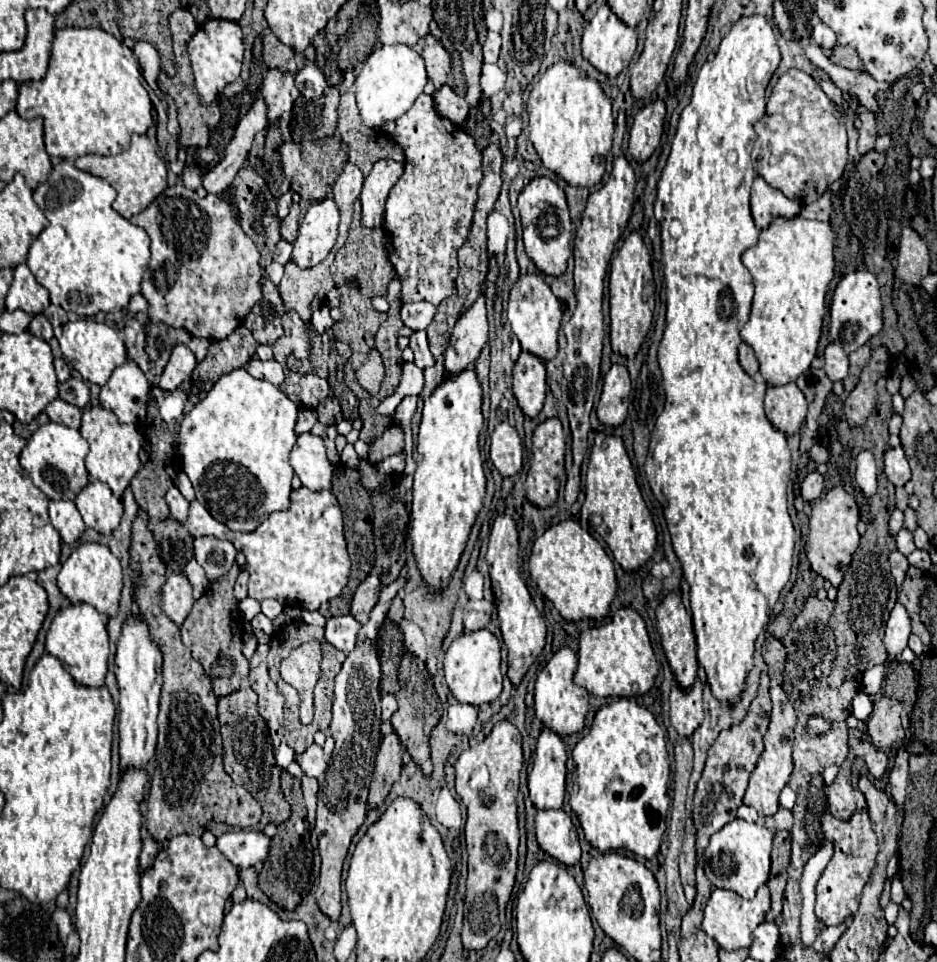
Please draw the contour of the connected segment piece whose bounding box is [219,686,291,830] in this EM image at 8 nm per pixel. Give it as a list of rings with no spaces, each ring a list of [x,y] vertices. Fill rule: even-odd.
[[[247,686],[239,688],[227,696],[219,698],[219,722],[221,722],[221,736],[223,736],[223,760],[225,772],[233,778],[235,784],[247,788],[255,800],[259,800],[263,816],[257,824],[257,830],[263,830],[267,824],[281,824],[289,818],[291,810],[287,800],[283,798],[279,786],[281,768],[275,764],[273,746],[269,742],[269,732],[265,720],[257,714],[257,694]]]

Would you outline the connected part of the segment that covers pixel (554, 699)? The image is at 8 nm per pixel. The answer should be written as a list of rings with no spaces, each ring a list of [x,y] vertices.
[[[561,648],[539,672],[535,682],[535,716],[543,722],[545,728],[553,730],[559,736],[571,736],[585,728],[585,716],[589,712],[589,694],[585,688],[575,686],[573,676],[577,670],[577,654],[569,648]]]

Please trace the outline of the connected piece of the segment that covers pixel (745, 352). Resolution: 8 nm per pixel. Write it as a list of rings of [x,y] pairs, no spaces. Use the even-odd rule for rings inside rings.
[[[745,342],[739,346],[739,362],[741,362],[743,370],[745,370],[749,376],[753,376],[753,374],[759,370],[759,362],[757,362],[757,358],[755,358],[755,352],[753,352],[753,348],[751,348],[749,344],[745,344]]]

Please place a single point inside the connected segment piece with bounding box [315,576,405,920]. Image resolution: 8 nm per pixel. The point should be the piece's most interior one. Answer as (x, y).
(343, 788)

